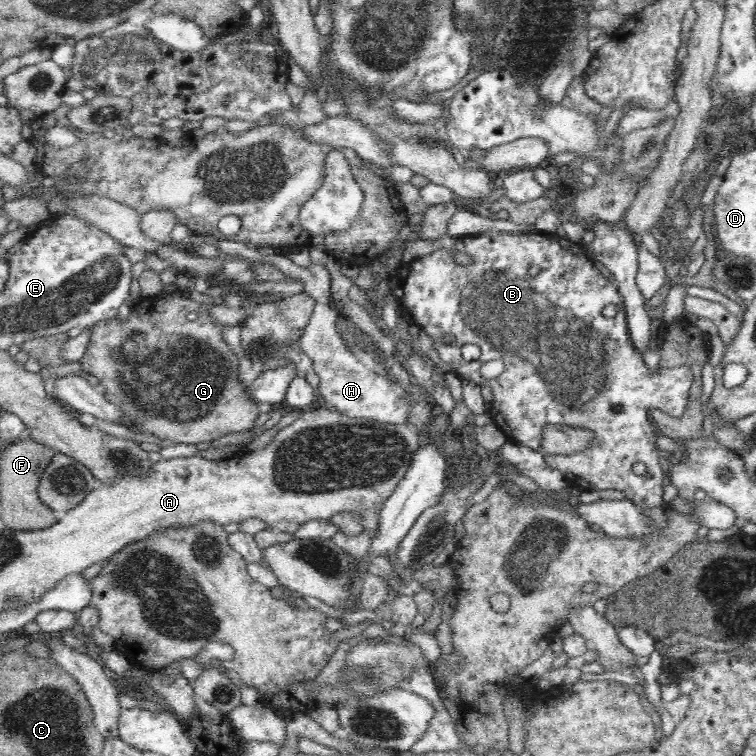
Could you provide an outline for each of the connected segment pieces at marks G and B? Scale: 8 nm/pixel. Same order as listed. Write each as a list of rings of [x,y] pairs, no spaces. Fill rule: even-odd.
[[[172,292],[168,293],[158,293],[157,295],[151,297],[145,297],[138,302],[132,309],[132,315],[125,322],[117,322],[115,318],[110,320],[102,321],[100,324],[96,324],[94,327],[94,332],[92,332],[91,338],[89,340],[89,345],[87,346],[87,351],[85,355],[81,358],[81,367],[83,370],[92,376],[96,376],[100,381],[100,390],[105,393],[105,397],[112,403],[117,404],[120,407],[122,412],[127,414],[127,418],[135,424],[135,432],[140,432],[140,430],[145,430],[146,433],[154,434],[154,436],[158,436],[158,438],[162,440],[174,440],[177,443],[191,444],[196,445],[200,444],[200,442],[210,442],[212,440],[216,440],[218,438],[222,438],[222,436],[228,436],[228,434],[240,434],[246,431],[252,431],[252,429],[256,426],[256,418],[258,418],[258,403],[254,403],[254,401],[248,399],[246,397],[246,393],[244,393],[245,386],[238,381],[238,375],[236,375],[236,368],[238,368],[238,356],[232,349],[228,348],[228,343],[224,341],[222,328],[219,326],[217,322],[212,322],[211,316],[209,316],[208,308],[210,305],[195,302],[190,299],[188,294],[176,294]],[[190,312],[196,312],[198,314],[198,318],[196,320],[188,320],[188,314]],[[134,339],[138,343],[138,350],[134,355],[133,359],[128,360],[112,360],[112,350],[119,350],[122,352],[122,342],[124,340]],[[174,360],[180,360],[180,362],[184,362],[186,364],[186,376],[168,376],[168,368],[170,368],[170,372],[172,372],[172,368],[174,370],[180,370],[180,362],[178,362],[178,366],[176,366],[176,362]]]
[[[494,231],[480,233],[476,236],[464,236],[458,238],[456,242],[456,251],[458,254],[453,257],[450,250],[436,250],[424,260],[415,260],[408,264],[399,274],[391,275],[389,279],[389,288],[393,296],[404,308],[404,312],[411,316],[417,325],[434,340],[435,348],[439,352],[446,364],[451,366],[451,370],[460,378],[472,380],[479,385],[488,385],[494,393],[493,400],[489,405],[490,415],[503,431],[505,436],[515,443],[528,446],[536,451],[542,450],[542,428],[544,424],[567,424],[568,426],[583,426],[594,433],[595,441],[590,448],[573,455],[551,455],[544,452],[544,458],[547,466],[557,469],[564,477],[570,487],[578,487],[584,491],[590,490],[619,490],[624,492],[626,498],[629,498],[636,506],[663,506],[664,494],[664,472],[663,464],[660,464],[658,448],[654,445],[656,433],[652,431],[652,424],[648,420],[648,413],[651,409],[658,409],[664,414],[680,418],[689,403],[690,389],[693,383],[693,372],[689,366],[682,365],[671,369],[660,369],[652,371],[646,367],[642,355],[634,349],[630,341],[628,326],[626,323],[626,309],[622,295],[618,292],[616,284],[610,282],[602,273],[595,268],[593,259],[583,246],[570,242],[560,231],[548,234],[524,234],[518,231]],[[451,335],[454,341],[446,342],[446,337]],[[502,358],[505,362],[505,369],[502,376],[486,379],[480,374],[480,367],[490,360]],[[614,406],[622,406],[619,413],[614,413]],[[637,462],[643,462],[646,465],[646,473],[643,475],[634,474],[632,466]]]

